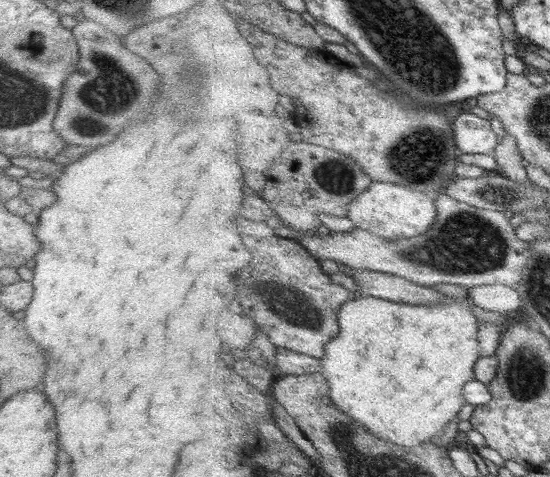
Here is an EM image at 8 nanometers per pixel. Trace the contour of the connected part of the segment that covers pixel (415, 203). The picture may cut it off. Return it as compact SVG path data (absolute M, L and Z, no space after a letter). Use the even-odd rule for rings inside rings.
M375 182L358 196L352 203L348 217L354 220L358 228L391 240L420 237L438 221L437 199L422 191L414 191L396 183Z

